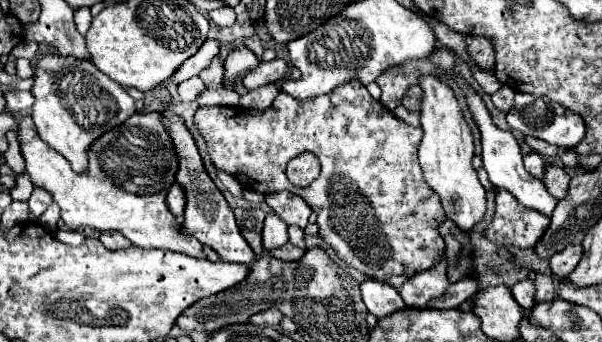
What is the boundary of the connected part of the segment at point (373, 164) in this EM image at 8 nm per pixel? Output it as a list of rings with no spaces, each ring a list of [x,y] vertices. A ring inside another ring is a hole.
[[[358,79],[338,85],[328,95],[318,95],[304,101],[292,99],[280,91],[272,107],[266,111],[244,111],[242,107],[200,107],[194,115],[194,125],[204,137],[208,155],[218,169],[236,177],[244,189],[254,189],[264,195],[276,191],[298,193],[312,207],[312,211],[318,213],[320,237],[344,263],[362,271],[370,279],[384,281],[400,289],[406,279],[438,263],[444,249],[444,239],[440,237],[436,225],[444,221],[444,209],[440,197],[426,183],[418,163],[422,131],[420,127],[410,127],[396,119],[380,101],[368,95],[366,87]],[[304,151],[316,153],[320,159],[321,173],[310,187],[298,189],[290,185],[284,169],[292,157]]]

